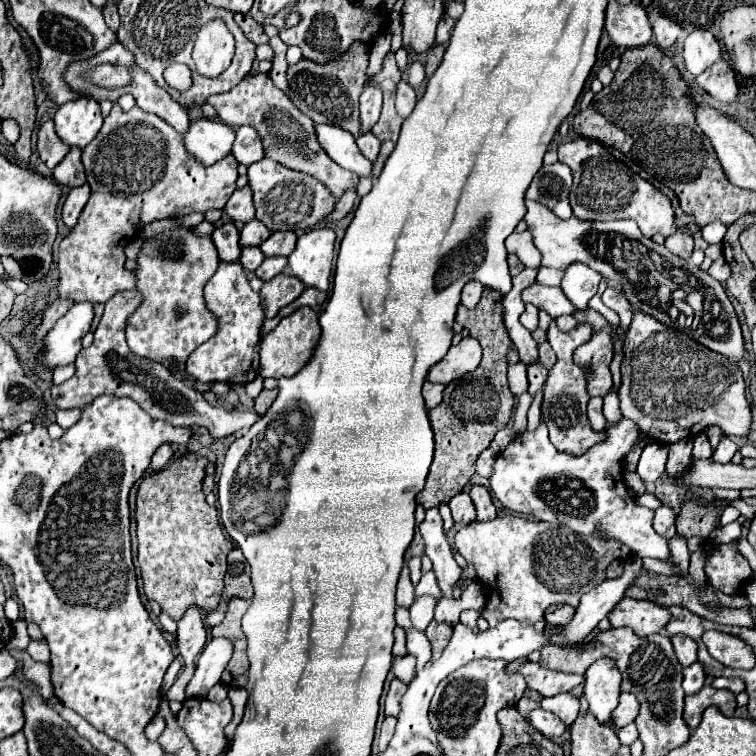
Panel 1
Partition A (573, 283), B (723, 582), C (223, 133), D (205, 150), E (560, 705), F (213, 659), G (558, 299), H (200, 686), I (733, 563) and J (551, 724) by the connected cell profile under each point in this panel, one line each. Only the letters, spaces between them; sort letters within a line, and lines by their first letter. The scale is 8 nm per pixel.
A
B I
C D
E
F H
G
J

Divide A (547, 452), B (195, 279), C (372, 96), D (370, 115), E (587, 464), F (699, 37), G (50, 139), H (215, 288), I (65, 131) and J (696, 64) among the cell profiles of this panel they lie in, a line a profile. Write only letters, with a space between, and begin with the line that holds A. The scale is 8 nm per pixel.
A E
B
C D
F J
G
H
I

